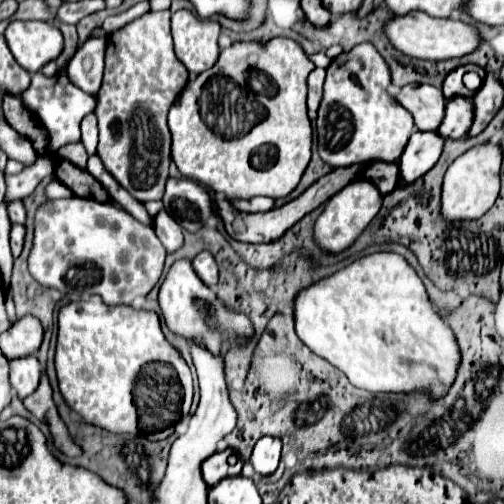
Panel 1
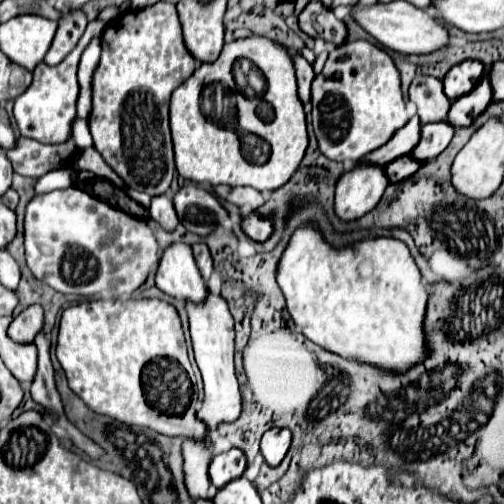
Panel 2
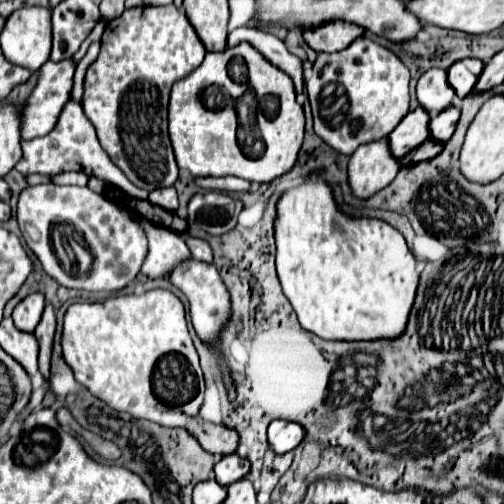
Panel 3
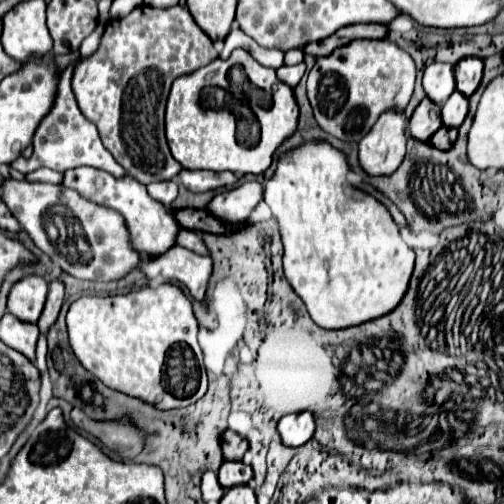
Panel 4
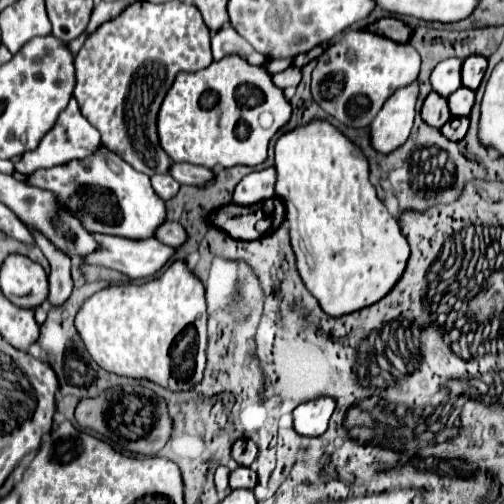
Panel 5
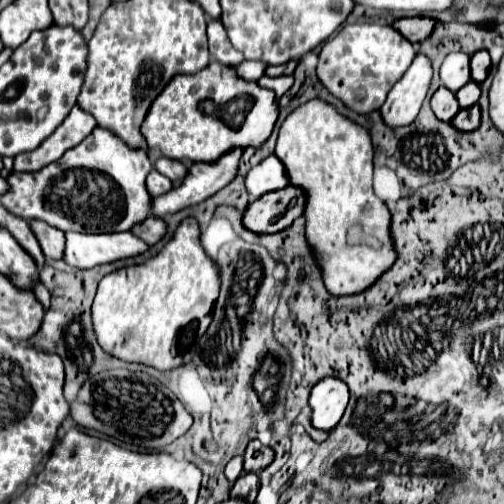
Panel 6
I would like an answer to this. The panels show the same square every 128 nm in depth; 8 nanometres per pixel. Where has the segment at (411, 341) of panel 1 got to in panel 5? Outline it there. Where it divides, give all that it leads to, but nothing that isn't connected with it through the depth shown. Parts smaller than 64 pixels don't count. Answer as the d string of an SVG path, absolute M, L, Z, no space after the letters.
M312 120L304 128L296 128L276 142L276 198L284 200L286 222L290 230L290 246L296 256L296 270L318 300L320 308L332 316L352 314L380 302L400 280L410 258L410 246L400 232L396 218L378 200L368 180L368 162L344 134L324 120Z

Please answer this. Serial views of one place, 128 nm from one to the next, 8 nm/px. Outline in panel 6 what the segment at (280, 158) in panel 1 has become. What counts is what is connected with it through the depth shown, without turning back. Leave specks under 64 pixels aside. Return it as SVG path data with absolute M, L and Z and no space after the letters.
M214 60L196 74L174 76L174 80L152 102L150 112L142 124L142 134L148 146L156 148L166 158L188 162L214 162L216 158L228 154L228 150L232 152L232 148L260 148L260 144L264 144L264 140L268 140L268 136L272 134L276 120L278 100L272 90L258 86L258 82L236 76L232 66L224 66Z

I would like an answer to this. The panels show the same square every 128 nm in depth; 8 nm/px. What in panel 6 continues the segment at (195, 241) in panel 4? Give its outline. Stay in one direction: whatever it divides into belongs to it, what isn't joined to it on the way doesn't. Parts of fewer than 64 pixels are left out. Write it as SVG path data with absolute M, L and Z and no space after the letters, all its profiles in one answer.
M150 216L148 220L144 220L142 224L136 224L134 228L132 228L132 232L138 236L138 238L142 238L142 240L146 240L146 244L156 244L156 242L160 242L162 238L164 238L164 234L166 234L166 222L162 220L162 218L156 218L156 216Z

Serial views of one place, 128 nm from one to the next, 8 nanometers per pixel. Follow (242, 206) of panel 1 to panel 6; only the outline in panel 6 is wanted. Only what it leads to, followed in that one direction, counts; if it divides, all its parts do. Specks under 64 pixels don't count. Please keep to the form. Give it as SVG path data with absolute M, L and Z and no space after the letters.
M158 158L156 162L154 162L154 168L160 172L160 174L164 174L166 178L170 178L172 182L176 182L176 180L182 180L186 174L188 174L188 168L186 168L186 164L182 164L182 162L178 162L178 160L170 160L170 158Z

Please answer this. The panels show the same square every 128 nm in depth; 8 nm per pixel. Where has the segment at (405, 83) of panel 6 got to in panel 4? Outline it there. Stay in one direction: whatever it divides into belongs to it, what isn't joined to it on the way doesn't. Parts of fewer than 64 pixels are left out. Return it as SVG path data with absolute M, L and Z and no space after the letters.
M384 112L358 144L358 162L368 176L390 176L406 154L406 120L402 112Z

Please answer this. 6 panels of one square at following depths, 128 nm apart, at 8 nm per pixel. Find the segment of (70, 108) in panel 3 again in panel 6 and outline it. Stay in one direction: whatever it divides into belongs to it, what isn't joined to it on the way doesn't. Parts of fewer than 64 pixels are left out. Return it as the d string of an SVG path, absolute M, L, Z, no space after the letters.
M74 106L70 114L64 118L64 122L54 130L54 134L48 136L48 140L44 140L44 144L40 144L32 152L22 152L14 156L14 170L36 172L48 166L50 162L56 162L60 156L64 156L66 150L74 148L88 134L92 134L94 128L96 128L96 120L88 112Z

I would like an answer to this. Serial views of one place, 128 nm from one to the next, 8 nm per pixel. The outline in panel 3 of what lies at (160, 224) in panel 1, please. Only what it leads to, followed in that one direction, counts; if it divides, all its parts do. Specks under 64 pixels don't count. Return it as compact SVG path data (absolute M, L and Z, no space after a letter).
M156 188L150 192L148 198L152 204L168 210L168 212L176 212L178 210L178 198L176 198L176 190L174 188Z

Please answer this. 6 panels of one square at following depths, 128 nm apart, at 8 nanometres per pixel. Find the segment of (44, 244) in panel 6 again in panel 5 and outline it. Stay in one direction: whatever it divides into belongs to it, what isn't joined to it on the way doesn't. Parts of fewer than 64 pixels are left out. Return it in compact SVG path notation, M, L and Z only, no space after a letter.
M36 232L36 244L52 266L52 272L48 276L50 278L48 302L50 302L50 306L60 306L60 304L64 304L64 300L68 300L68 296L72 294L72 288L74 288L72 278L70 278L70 260L64 252L54 248L40 232Z

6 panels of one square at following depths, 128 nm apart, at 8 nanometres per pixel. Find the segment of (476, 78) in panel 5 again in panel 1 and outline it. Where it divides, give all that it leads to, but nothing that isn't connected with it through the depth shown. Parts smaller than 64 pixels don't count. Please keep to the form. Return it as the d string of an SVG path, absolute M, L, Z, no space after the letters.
M460 66L460 68L456 68L456 70L452 70L448 76L446 76L446 80L444 80L444 96L446 96L446 100L450 100L450 98L456 98L456 96L470 96L472 92L464 86L464 82L462 82L462 76L468 72L468 70L474 70L474 72L478 72L480 76L484 76L484 70L480 70L478 66Z

